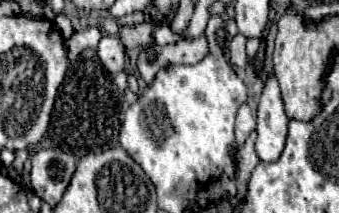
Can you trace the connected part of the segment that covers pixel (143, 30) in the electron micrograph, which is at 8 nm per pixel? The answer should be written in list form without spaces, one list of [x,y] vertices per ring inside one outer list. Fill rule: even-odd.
[[[141,23],[137,27],[121,27],[121,41],[125,47],[149,47],[153,43],[151,23]]]

